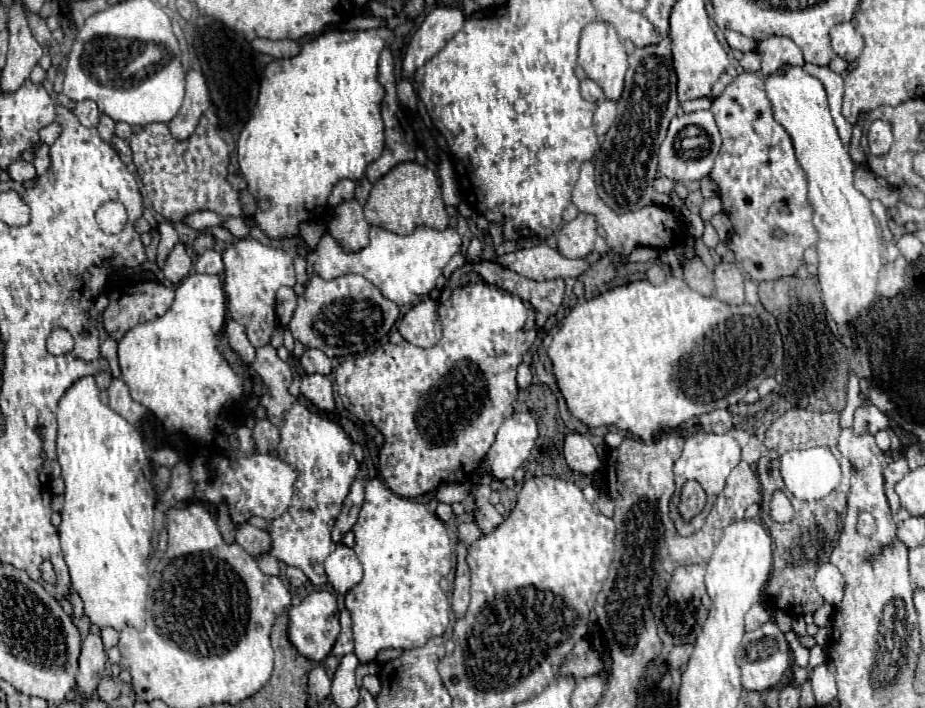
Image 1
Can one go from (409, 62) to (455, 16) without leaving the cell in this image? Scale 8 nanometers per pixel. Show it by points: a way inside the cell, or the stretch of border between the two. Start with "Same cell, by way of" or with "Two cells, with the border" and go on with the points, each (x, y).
Same cell, by way of (414, 51), (430, 49), (450, 24)

